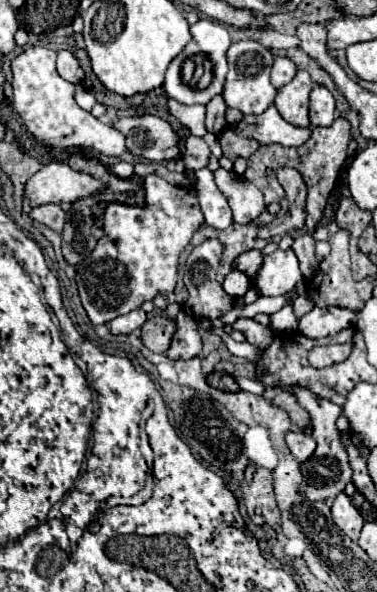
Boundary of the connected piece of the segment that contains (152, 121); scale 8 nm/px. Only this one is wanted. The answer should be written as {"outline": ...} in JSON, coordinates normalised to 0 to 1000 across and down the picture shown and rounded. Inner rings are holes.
{"outline":[[[411,194],[326,198],[300,211],[332,228],[337,255],[395,272],[448,272],[475,265],[469,228],[454,211]]]}

